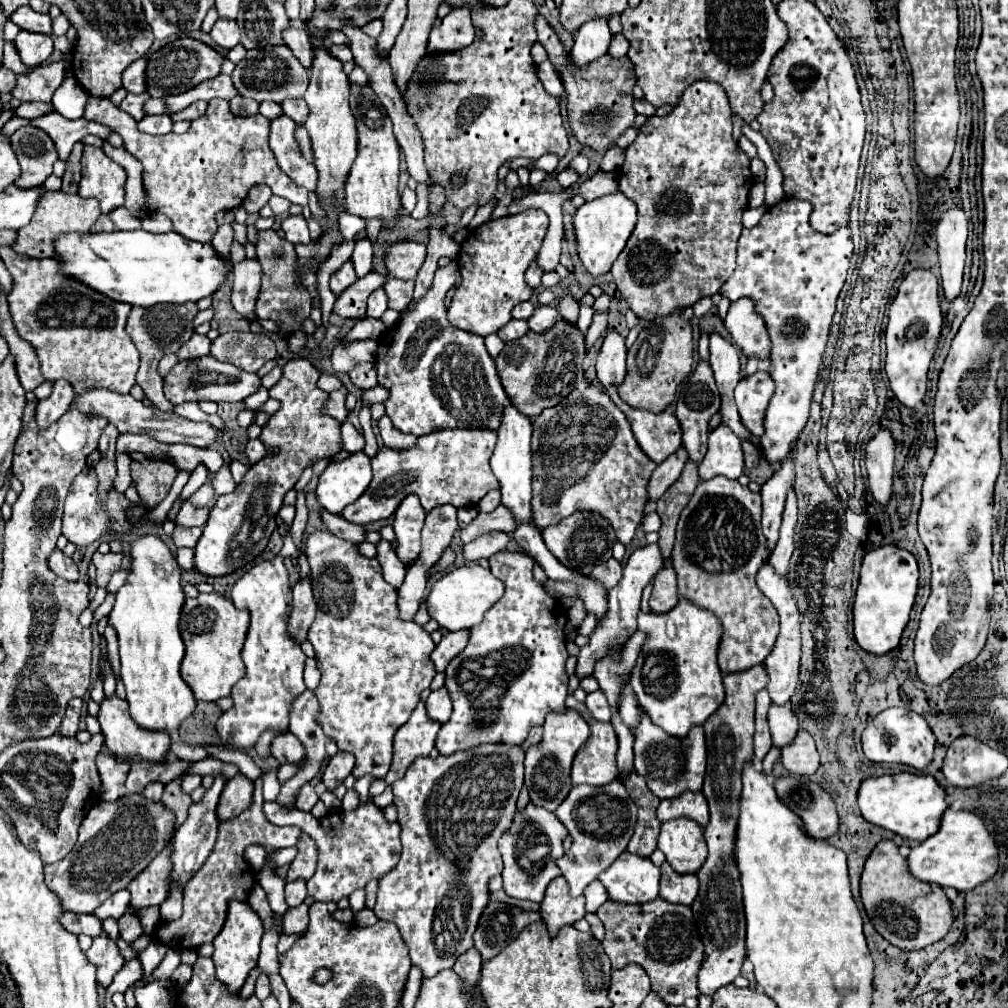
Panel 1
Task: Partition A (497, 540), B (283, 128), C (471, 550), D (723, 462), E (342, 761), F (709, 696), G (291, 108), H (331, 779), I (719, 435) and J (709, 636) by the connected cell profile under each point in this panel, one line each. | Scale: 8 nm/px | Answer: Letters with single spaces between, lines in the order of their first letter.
A C
B
D I
E H
F J
G

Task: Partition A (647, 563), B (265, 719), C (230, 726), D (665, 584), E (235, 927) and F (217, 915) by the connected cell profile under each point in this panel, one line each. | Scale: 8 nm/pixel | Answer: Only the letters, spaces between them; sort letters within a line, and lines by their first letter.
A
B C
D
E
F

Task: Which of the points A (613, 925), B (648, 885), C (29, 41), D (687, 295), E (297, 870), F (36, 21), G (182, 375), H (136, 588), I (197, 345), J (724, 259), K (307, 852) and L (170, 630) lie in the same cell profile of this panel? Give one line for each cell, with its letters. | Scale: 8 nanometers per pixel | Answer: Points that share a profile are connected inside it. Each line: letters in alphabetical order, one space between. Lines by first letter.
A
B
C
D J
E K
F
G
H L
I

